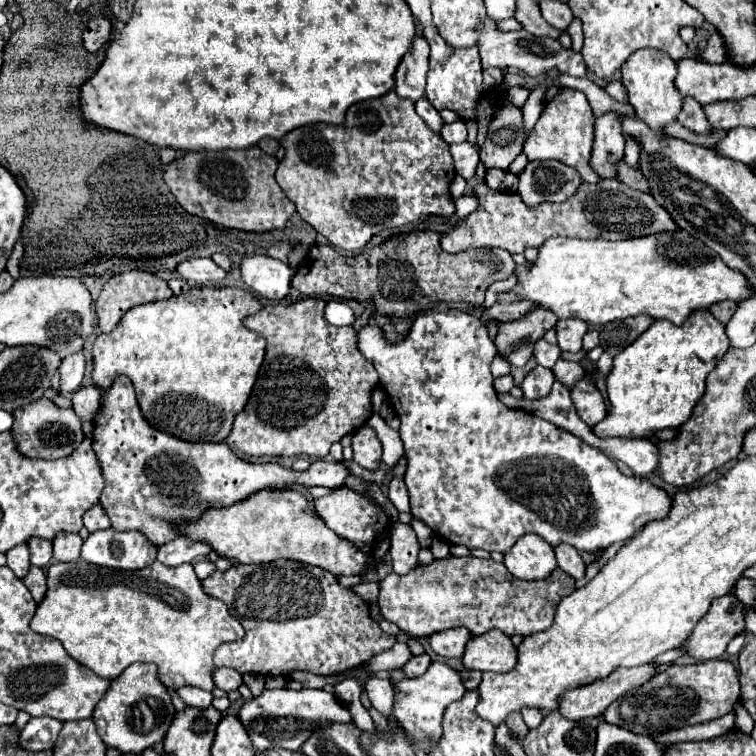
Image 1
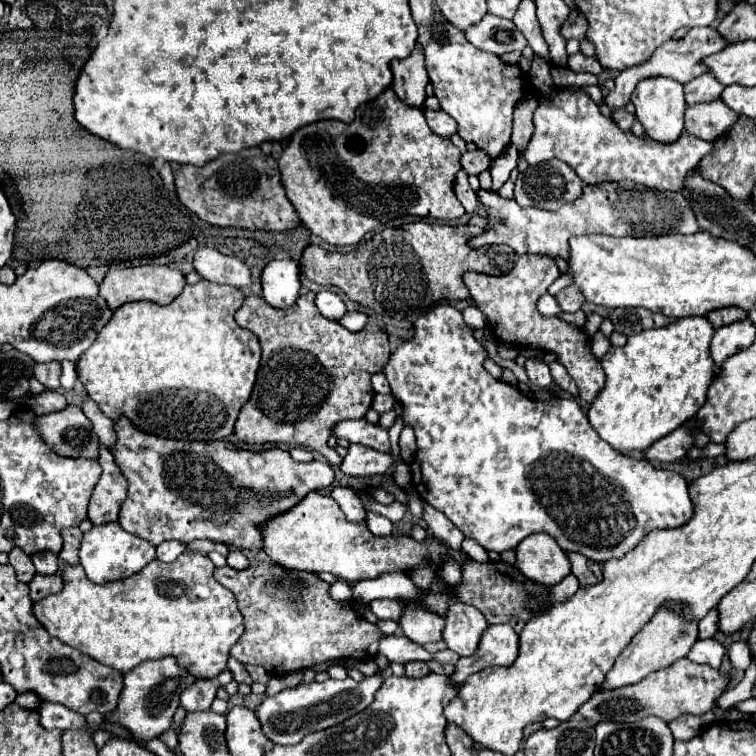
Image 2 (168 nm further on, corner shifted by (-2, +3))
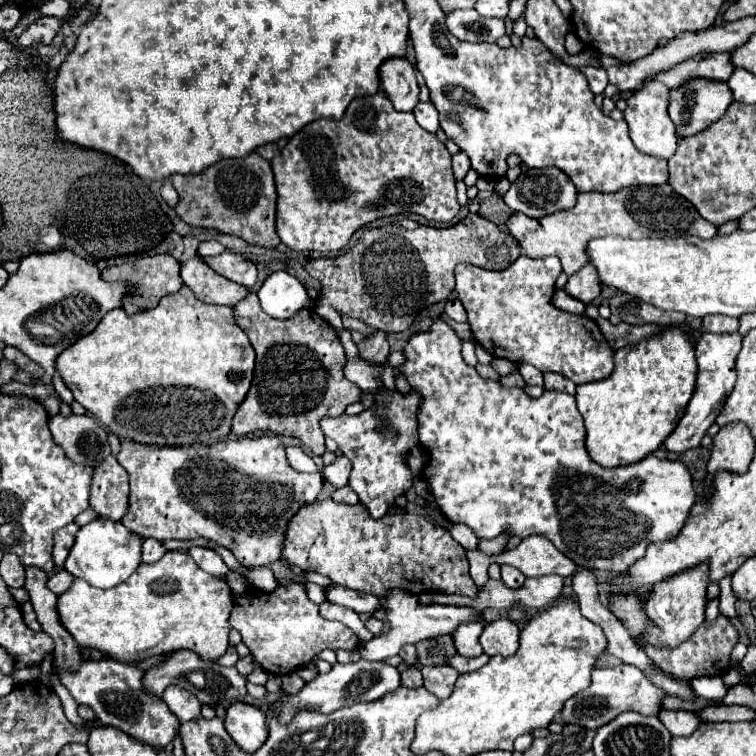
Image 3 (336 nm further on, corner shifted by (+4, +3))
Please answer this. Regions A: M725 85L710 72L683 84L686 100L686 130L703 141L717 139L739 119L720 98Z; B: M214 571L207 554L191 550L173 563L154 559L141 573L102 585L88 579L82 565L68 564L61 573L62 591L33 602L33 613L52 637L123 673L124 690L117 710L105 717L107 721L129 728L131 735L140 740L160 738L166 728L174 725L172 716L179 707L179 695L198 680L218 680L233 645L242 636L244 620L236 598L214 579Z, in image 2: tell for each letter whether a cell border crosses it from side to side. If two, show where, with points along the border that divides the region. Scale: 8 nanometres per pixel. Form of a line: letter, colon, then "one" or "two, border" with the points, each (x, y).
A: two, border (719, 98), (703, 101), (687, 105)
B: two, border (123, 673), (140, 662), (172, 655), (182, 666), (199, 679)

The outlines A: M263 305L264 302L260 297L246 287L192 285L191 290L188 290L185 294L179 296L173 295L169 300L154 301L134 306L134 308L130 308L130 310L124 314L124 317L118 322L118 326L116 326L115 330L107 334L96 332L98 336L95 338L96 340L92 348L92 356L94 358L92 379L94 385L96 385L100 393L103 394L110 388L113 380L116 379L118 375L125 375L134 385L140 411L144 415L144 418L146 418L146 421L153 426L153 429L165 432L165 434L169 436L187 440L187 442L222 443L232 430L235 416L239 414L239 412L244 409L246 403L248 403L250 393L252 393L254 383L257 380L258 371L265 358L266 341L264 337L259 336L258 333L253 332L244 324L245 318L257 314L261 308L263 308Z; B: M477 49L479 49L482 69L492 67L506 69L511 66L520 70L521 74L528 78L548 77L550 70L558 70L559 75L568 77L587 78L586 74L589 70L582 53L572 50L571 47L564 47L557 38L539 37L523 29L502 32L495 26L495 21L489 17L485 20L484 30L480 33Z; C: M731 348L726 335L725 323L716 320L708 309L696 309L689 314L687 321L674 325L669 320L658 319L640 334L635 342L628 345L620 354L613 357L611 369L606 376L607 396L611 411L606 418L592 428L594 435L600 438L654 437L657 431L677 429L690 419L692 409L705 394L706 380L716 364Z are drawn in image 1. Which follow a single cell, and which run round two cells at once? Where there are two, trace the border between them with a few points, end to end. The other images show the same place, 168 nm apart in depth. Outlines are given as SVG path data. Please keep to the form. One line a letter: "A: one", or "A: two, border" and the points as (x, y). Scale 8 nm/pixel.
A: one
B: one
C: one

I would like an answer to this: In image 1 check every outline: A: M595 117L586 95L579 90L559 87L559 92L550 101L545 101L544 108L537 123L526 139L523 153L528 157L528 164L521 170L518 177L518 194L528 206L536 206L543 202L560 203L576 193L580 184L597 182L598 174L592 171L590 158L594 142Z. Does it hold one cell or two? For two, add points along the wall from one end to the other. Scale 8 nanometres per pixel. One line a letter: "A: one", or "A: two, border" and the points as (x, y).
A: two, border (529, 161), (531, 159), (557, 159), (571, 165), (583, 180)

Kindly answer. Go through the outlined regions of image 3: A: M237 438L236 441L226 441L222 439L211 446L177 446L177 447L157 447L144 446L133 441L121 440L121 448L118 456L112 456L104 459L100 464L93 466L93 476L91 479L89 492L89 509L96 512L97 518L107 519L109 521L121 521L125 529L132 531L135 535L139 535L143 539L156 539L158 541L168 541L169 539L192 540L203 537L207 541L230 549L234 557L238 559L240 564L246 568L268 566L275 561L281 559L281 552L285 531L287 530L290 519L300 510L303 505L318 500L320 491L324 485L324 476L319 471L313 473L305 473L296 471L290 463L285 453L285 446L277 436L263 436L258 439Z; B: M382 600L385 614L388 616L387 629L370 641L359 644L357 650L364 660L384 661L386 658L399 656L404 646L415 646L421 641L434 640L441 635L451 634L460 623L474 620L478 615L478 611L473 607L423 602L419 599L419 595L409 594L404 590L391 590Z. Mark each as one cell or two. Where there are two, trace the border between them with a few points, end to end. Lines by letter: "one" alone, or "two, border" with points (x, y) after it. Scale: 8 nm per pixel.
A: two, border (116, 456), (117, 462), (127, 472), (128, 476), (127, 509), (121, 520)
B: one

